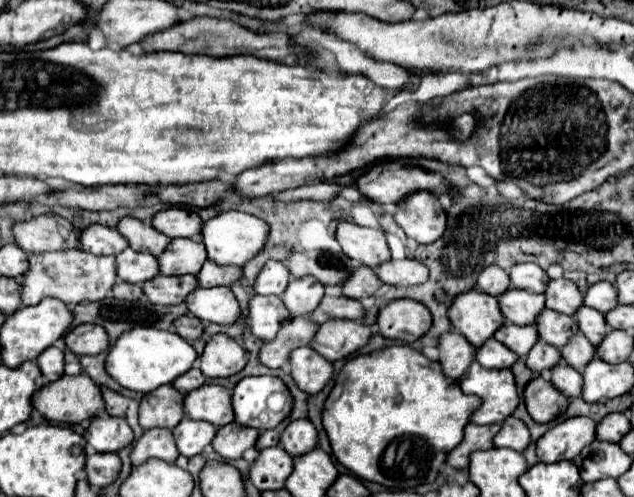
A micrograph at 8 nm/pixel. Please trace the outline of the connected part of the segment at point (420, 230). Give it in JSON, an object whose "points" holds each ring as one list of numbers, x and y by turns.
{"points":[[415,192,395,206,395,220,419,244,433,244,443,236,447,214,431,192]]}

